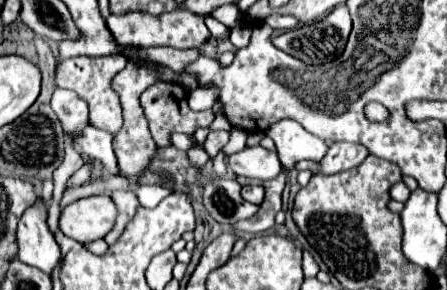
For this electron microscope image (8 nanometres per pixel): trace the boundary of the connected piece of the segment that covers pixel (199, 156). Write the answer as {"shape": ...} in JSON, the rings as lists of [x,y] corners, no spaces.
{"shape":[[[195,144],[193,148],[189,148],[189,150],[187,150],[187,156],[189,156],[191,164],[195,164],[195,166],[203,166],[203,164],[209,160],[209,156],[205,154],[205,150],[203,150],[203,148],[199,148],[197,144]]]}

